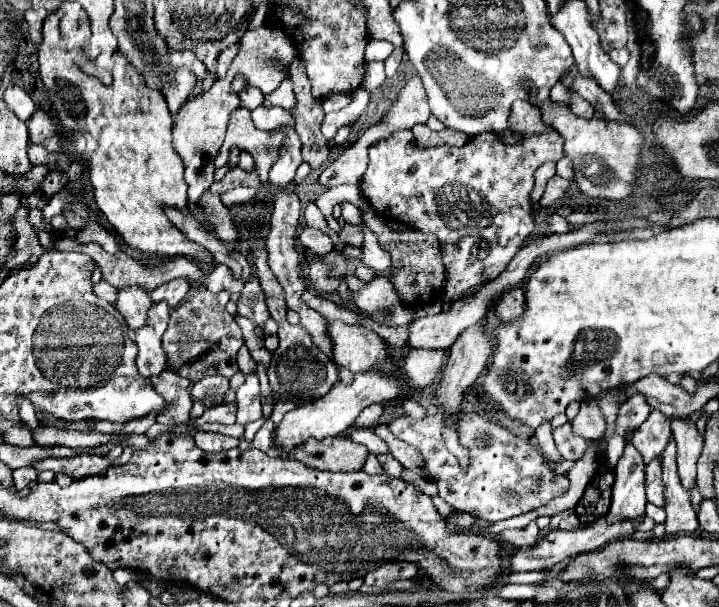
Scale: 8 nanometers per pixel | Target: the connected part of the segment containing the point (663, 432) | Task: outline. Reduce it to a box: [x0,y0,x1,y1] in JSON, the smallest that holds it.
[632,409,670,463]

